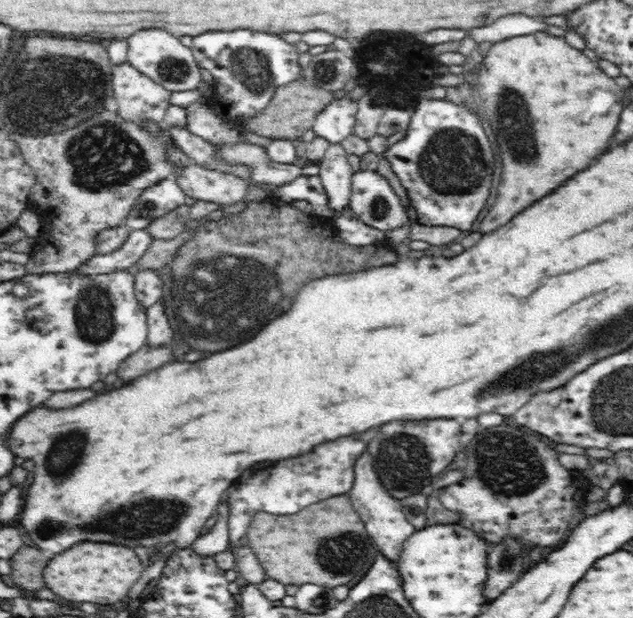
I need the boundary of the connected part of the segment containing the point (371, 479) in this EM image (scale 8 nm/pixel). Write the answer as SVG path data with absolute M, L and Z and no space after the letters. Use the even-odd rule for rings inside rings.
M363 453L357 459L357 463L355 463L355 485L353 485L351 493L349 493L349 497L351 497L351 503L353 503L355 511L365 521L365 527L367 527L369 537L373 537L375 545L381 549L381 553L385 553L387 559L391 559L391 563L397 563L399 553L403 551L405 537L413 535L415 533L415 527L407 521L400 500L391 496L390 493L387 493L383 489L379 477L375 475L373 461L371 461L371 457L367 453Z

